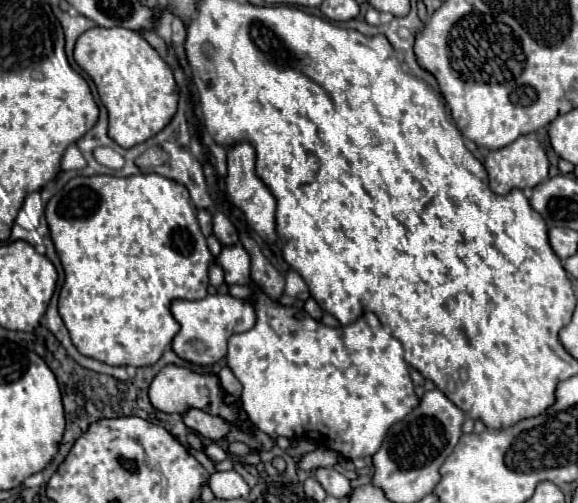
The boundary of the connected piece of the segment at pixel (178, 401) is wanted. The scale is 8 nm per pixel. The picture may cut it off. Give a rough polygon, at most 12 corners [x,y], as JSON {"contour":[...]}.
{"contour":[[165,365],[149,387],[165,413],[203,409],[233,421],[241,403],[223,403],[215,375]]}

